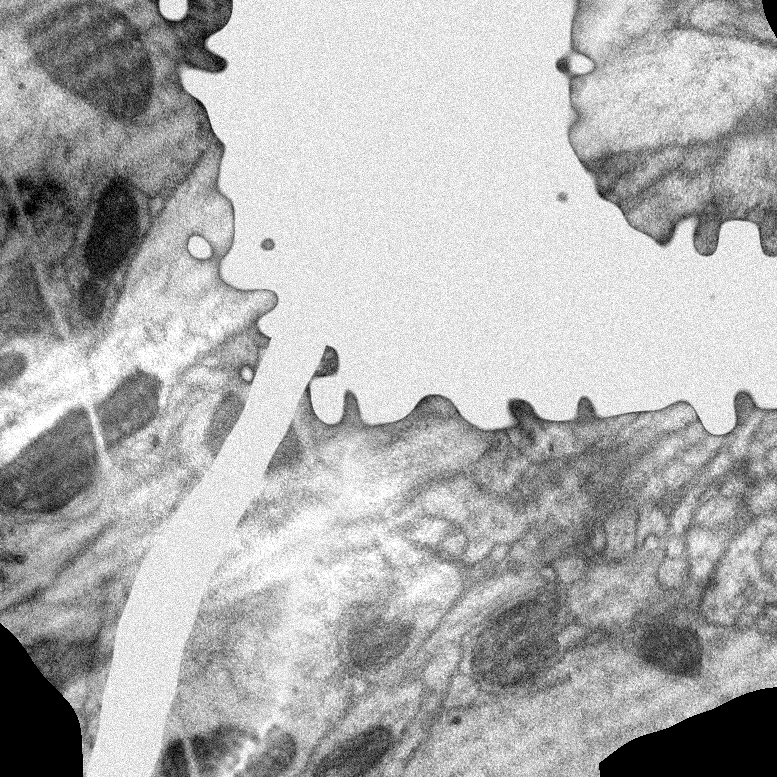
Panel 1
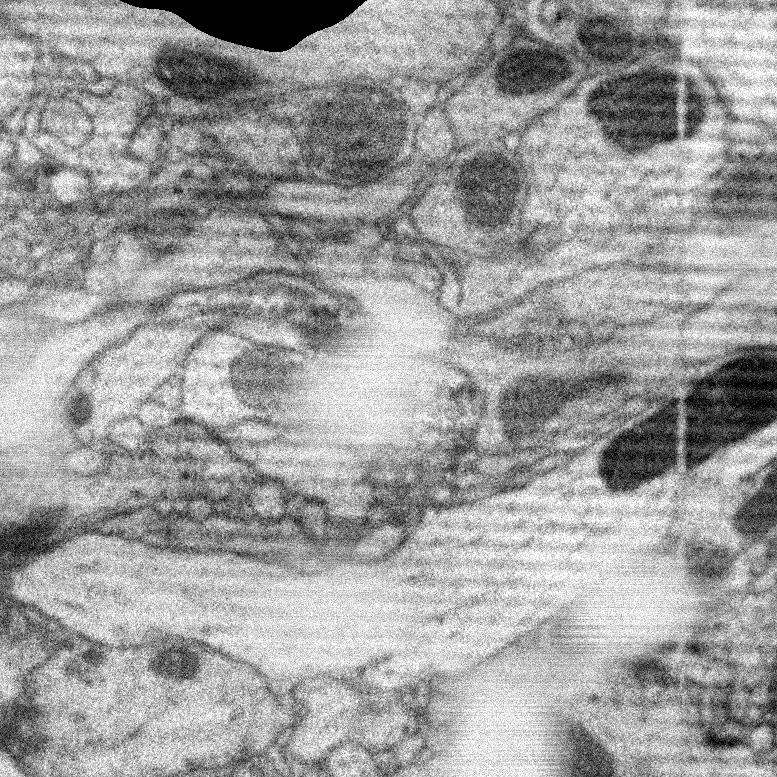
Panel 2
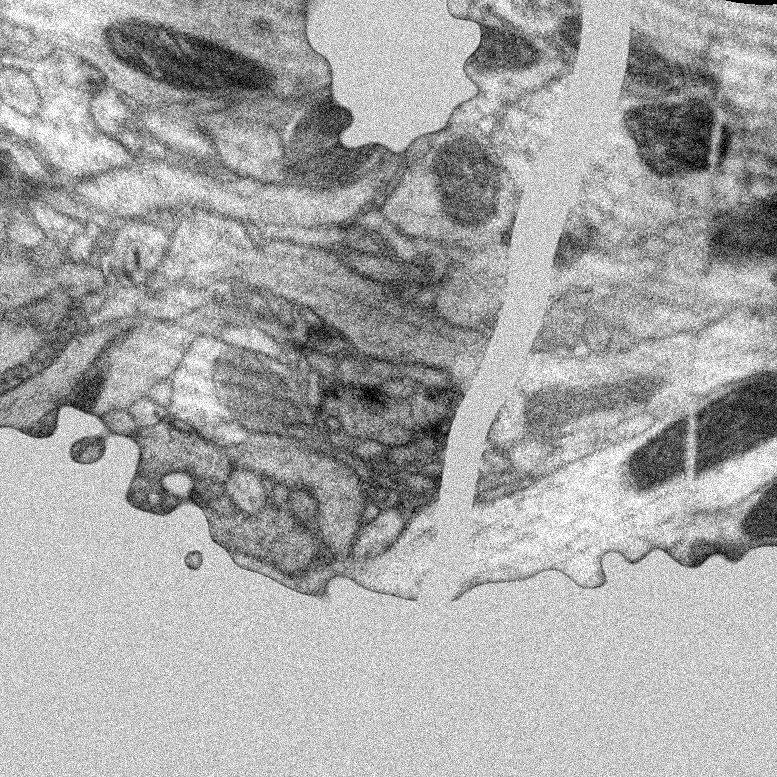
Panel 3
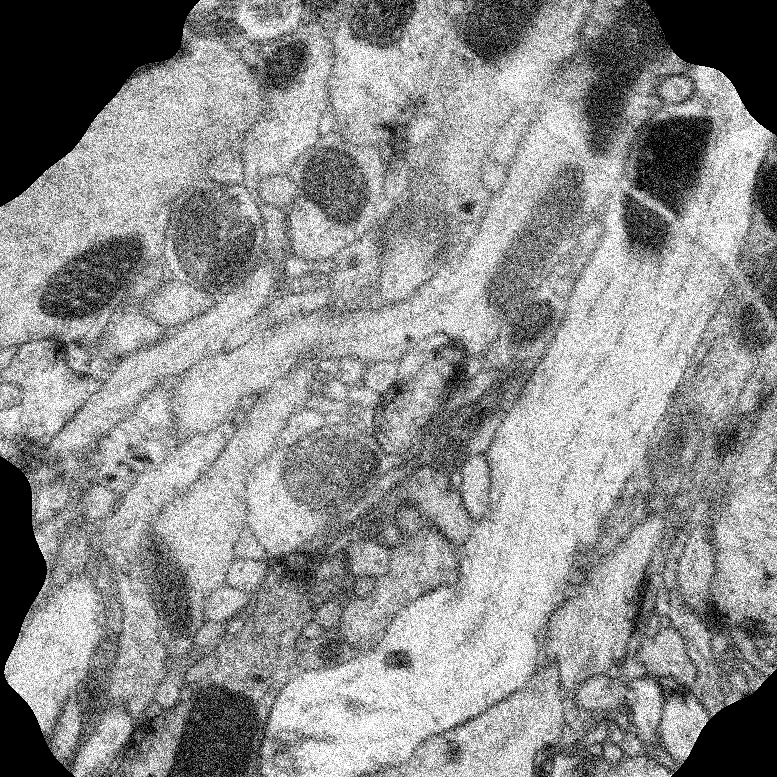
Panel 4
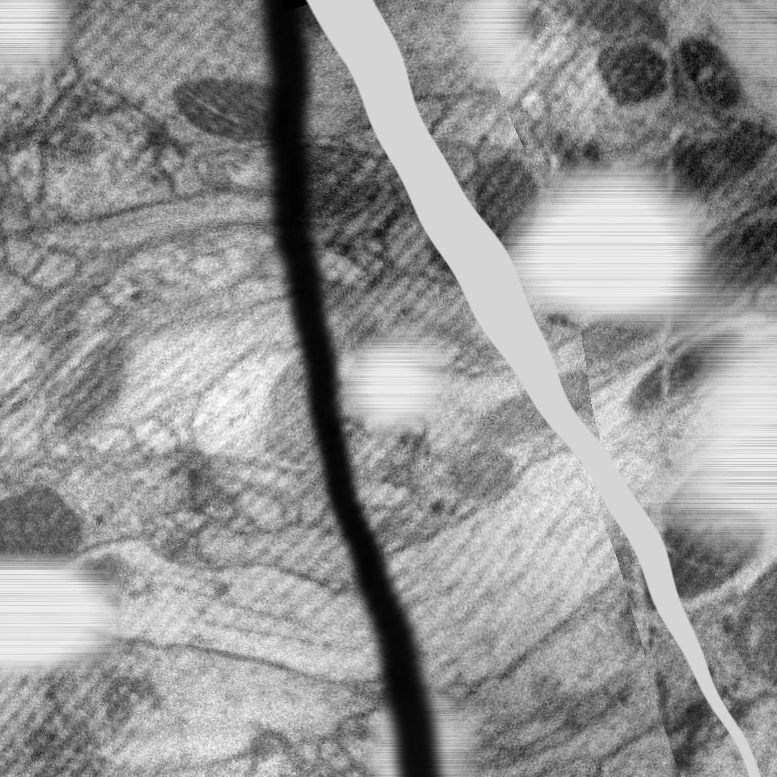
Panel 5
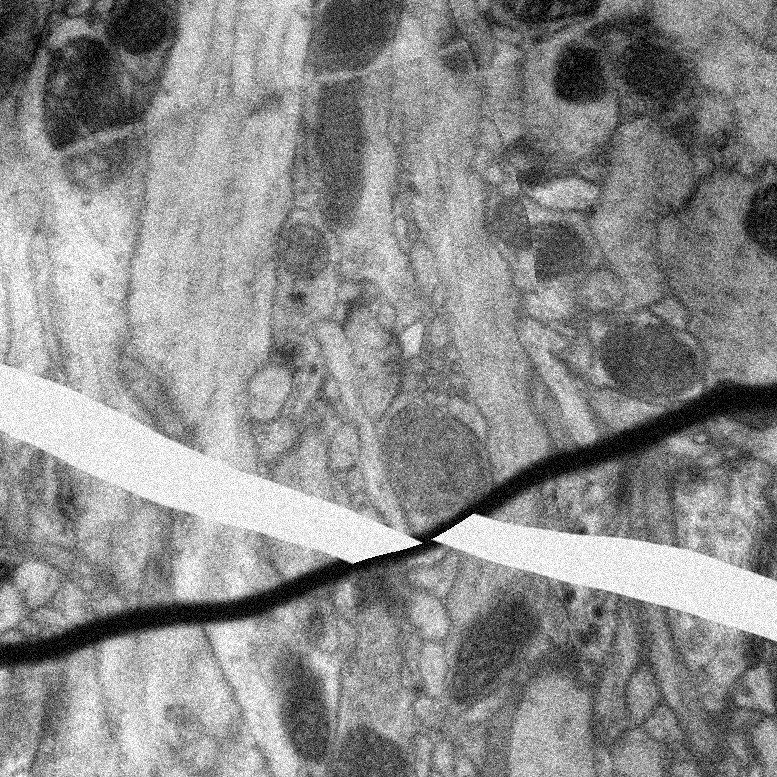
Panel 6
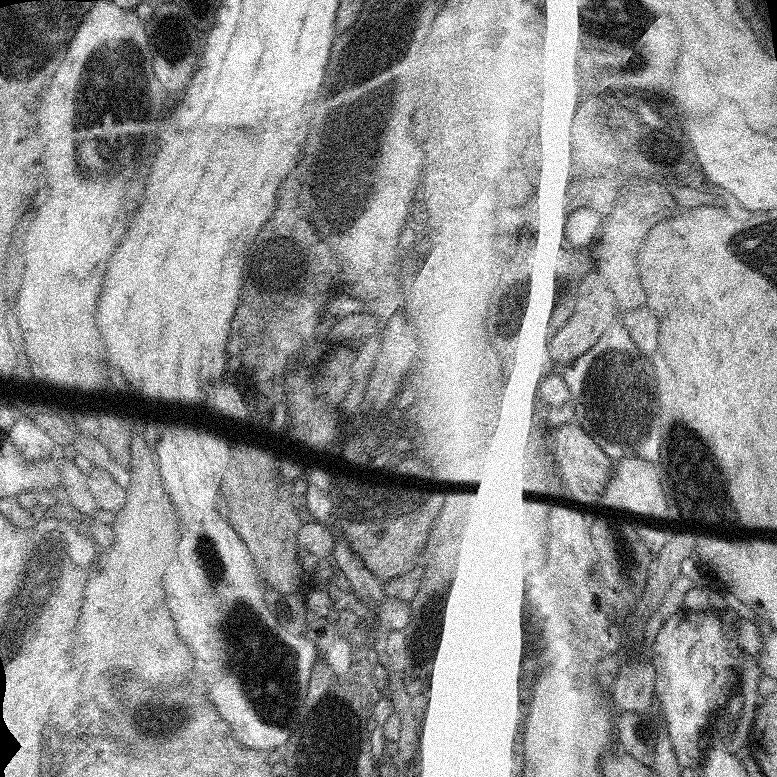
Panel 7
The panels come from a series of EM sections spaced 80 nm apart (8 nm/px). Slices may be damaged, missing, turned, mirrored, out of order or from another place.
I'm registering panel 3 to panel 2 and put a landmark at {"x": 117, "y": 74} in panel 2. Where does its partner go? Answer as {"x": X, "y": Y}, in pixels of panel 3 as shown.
{"x": 58, "y": 41}

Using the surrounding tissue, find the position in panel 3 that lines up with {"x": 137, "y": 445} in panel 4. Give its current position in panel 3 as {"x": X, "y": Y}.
{"x": 141, "y": 251}

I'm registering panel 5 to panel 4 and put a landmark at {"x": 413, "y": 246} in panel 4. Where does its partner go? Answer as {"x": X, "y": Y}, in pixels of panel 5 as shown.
{"x": 467, "y": 335}

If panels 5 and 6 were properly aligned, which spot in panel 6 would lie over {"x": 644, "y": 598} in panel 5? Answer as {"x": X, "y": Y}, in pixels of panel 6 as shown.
{"x": 66, "y": 150}

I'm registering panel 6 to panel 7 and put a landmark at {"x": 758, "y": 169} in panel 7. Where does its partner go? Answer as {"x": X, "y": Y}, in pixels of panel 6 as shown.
{"x": 754, "y": 87}

